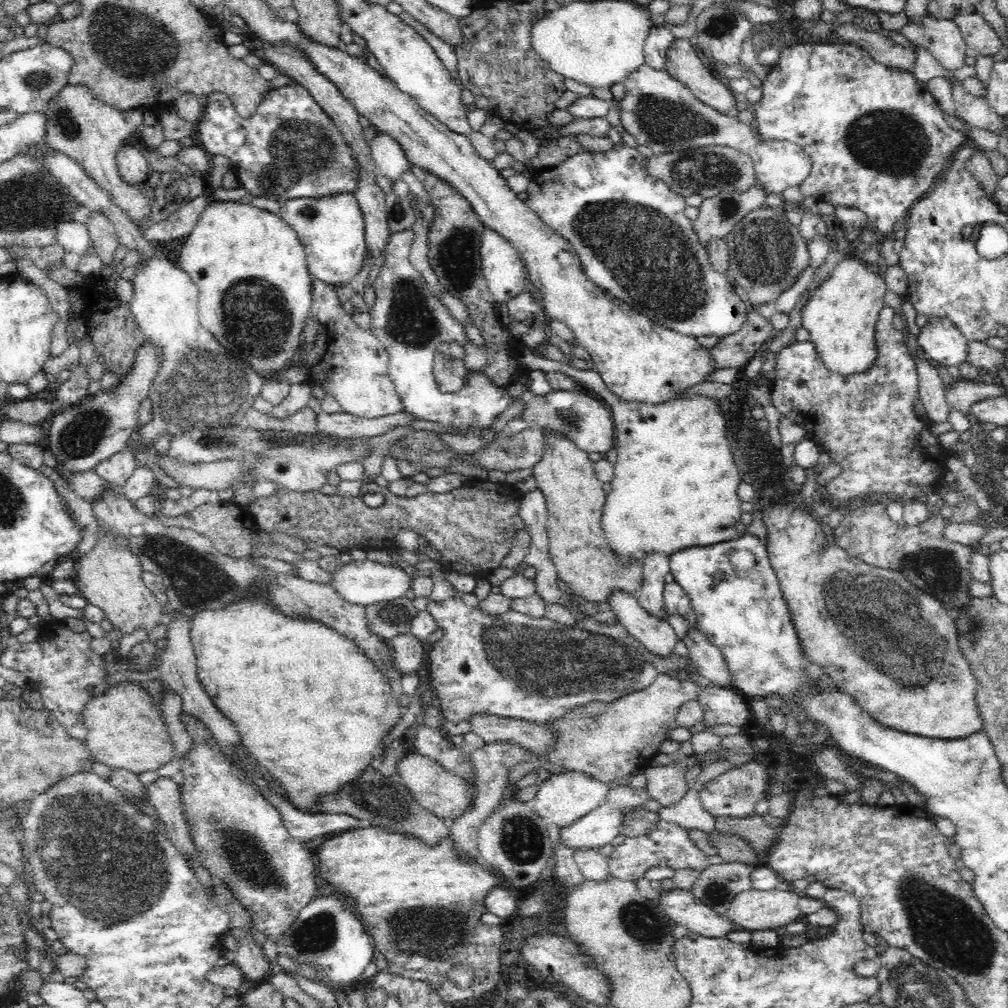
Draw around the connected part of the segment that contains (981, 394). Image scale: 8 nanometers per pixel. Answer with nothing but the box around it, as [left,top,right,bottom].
[944,379,1006,415]

